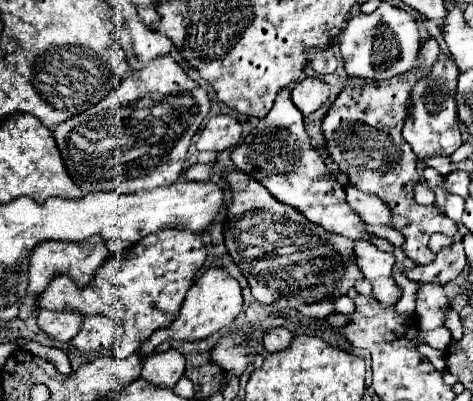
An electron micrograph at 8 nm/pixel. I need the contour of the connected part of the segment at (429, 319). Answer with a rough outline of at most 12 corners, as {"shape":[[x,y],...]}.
{"shape":[[420,286],[416,320],[422,330],[444,326],[450,300],[442,286]]}

